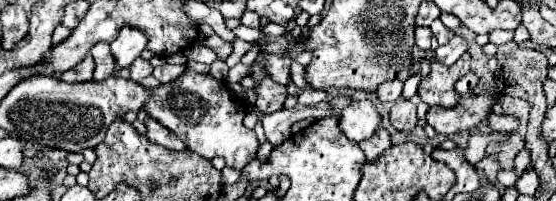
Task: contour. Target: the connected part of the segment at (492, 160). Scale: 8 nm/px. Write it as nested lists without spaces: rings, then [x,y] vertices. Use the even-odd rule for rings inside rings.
[[[487,155],[483,161],[481,161],[481,171],[485,173],[485,177],[487,177],[487,181],[489,183],[497,183],[497,173],[501,171],[501,165],[499,165],[499,161],[495,155]]]

